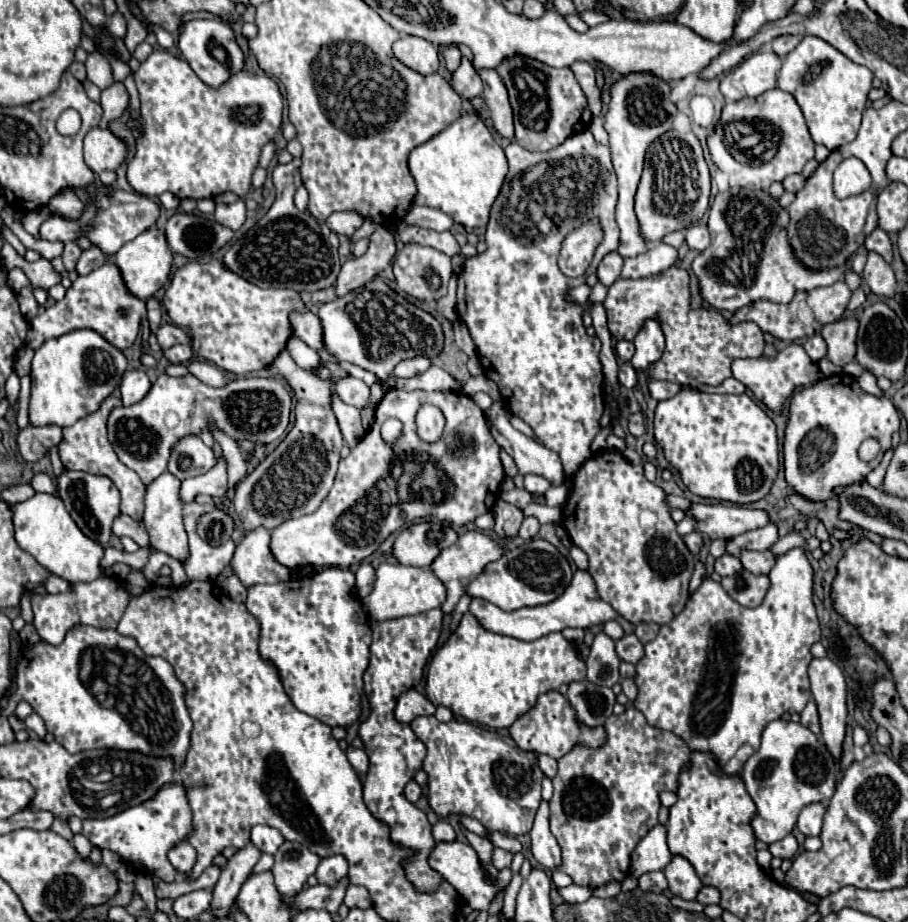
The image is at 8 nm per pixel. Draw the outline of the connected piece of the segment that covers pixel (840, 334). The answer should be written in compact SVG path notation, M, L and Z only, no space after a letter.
M852 315L844 317L842 321L836 321L836 323L822 327L822 337L828 345L826 357L834 365L844 367L854 359L854 355L856 355L856 331L858 331L858 321Z

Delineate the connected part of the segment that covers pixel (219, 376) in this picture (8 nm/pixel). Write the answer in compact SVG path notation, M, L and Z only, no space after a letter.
M190 361L188 363L188 371L192 375L196 375L202 383L212 385L212 387L222 387L226 385L226 377L224 371L220 371L216 365L208 363L208 361Z

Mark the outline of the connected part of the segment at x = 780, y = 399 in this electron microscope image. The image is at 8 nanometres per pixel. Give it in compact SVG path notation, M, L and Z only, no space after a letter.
M792 343L784 351L780 351L776 355L776 359L766 359L766 357L760 357L760 359L738 359L732 365L732 375L740 383L744 383L774 413L782 411L782 403L794 393L796 387L812 385L812 383L816 383L816 381L820 381L824 377L820 373L818 365L814 361L810 361L810 357L802 349L802 345L796 345L796 343Z

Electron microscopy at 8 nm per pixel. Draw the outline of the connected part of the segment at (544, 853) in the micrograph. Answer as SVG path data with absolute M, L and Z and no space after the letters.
M542 801L538 807L530 837L532 837L532 855L536 857L536 861L546 869L554 869L560 863L560 847L550 831L550 811L546 801Z

